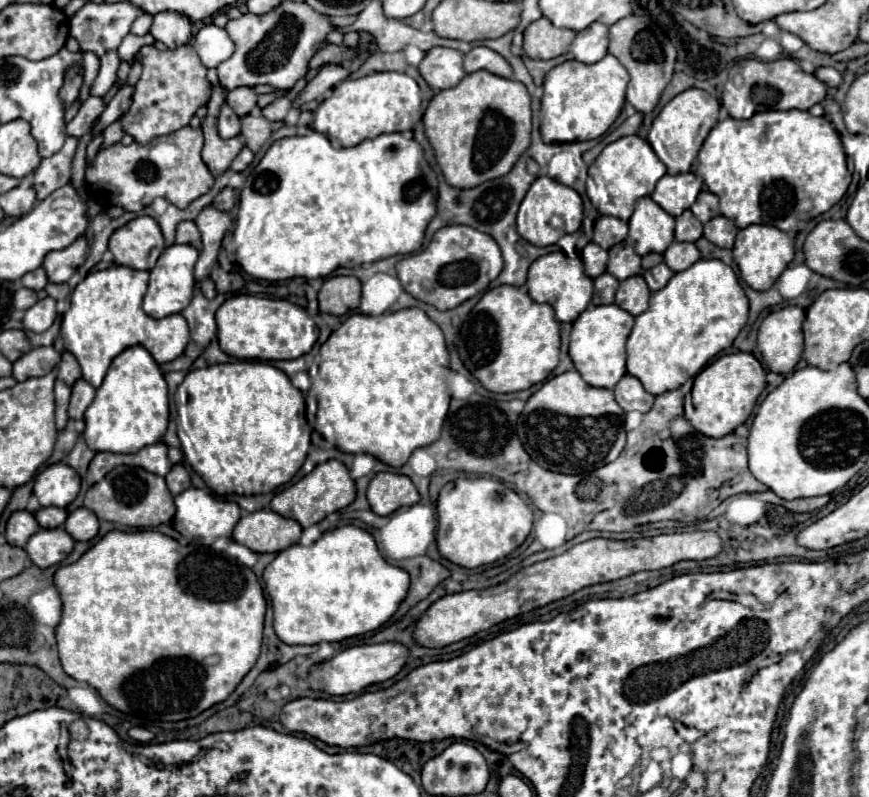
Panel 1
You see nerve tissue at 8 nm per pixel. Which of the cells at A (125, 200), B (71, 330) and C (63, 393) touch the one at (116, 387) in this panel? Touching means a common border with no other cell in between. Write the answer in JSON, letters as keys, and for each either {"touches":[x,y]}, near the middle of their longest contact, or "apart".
{"A":"apart","B":{"touches":[121,352]},"C":"apart"}

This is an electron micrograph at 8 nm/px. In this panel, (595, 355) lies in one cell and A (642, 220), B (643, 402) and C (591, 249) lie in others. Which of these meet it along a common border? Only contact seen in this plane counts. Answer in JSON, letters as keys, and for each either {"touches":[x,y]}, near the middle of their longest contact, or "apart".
{"A":"apart","B":{"touches":[619,380]},"C":"apart"}

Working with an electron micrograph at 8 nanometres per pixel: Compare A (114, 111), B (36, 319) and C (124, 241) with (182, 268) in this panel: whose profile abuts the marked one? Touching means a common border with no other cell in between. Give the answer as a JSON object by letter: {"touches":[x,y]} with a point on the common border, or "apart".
{"A":"apart","B":"apart","C":{"touches":[158,258]}}

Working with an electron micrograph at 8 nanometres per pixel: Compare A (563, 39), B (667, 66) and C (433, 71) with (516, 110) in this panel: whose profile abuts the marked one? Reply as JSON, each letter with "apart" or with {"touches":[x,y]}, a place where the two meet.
{"A":"apart","B":"apart","C":{"touches":[452,86]}}

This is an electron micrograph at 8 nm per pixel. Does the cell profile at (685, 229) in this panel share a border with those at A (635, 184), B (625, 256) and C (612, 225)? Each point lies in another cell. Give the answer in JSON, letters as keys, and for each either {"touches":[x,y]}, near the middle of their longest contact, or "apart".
{"A":"apart","B":"apart","C":"apart"}

